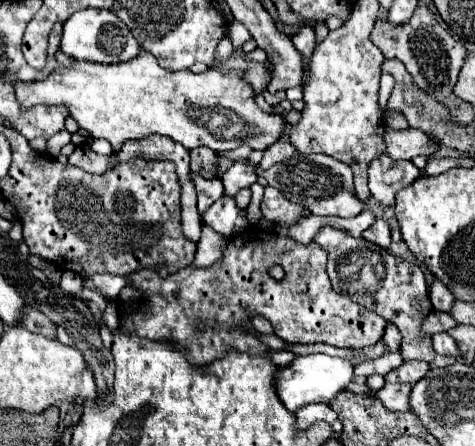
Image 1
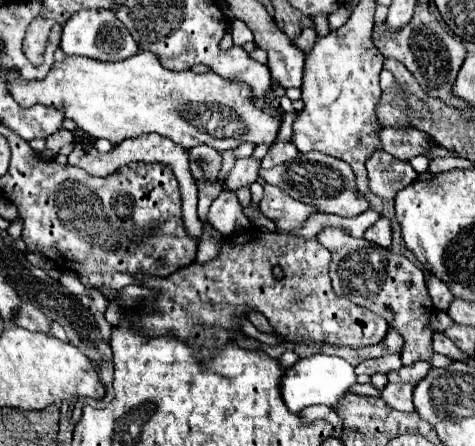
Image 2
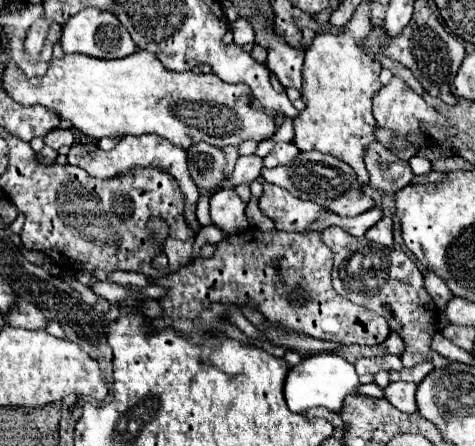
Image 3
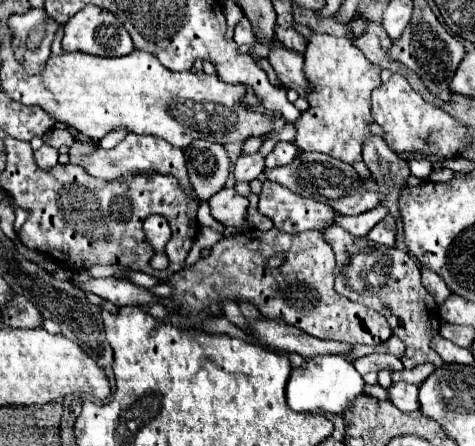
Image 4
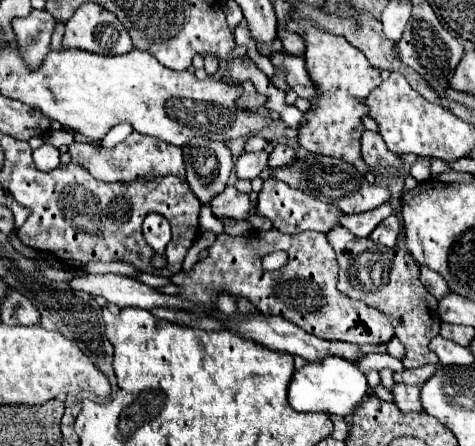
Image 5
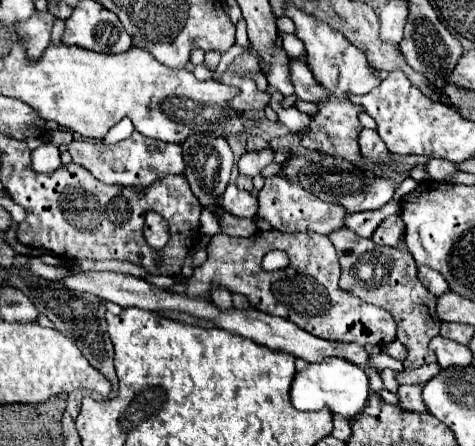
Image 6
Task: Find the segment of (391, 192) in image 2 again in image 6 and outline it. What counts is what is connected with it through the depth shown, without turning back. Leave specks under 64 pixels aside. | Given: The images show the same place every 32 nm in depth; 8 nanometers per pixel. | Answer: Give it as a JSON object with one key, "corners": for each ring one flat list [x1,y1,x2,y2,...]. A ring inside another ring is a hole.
{"corners":[[364,128,360,132,360,136,358,136,358,142,360,142,360,152,362,152,362,156,366,160,370,160,370,162,382,162,382,164,390,166,392,158,388,154,388,148,386,148,386,144,380,140,380,136,374,130]]}

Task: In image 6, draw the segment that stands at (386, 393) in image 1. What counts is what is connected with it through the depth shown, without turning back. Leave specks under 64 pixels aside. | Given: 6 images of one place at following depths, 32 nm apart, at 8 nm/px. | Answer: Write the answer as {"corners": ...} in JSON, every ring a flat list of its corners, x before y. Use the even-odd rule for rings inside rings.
{"corners":[[400,386,398,400,402,402,402,408,408,412,428,412,422,400,422,388,420,386]]}

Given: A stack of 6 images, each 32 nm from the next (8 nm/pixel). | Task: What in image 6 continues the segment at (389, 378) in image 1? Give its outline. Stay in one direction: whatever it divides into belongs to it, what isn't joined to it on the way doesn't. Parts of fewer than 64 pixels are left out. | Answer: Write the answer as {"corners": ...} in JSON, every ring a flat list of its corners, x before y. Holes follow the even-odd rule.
{"corners":[[426,364,426,366,420,366,416,370,404,370,396,376,396,380,400,384,418,384,418,386,424,386,430,378,436,376,436,372,440,372,440,366,438,364]]}

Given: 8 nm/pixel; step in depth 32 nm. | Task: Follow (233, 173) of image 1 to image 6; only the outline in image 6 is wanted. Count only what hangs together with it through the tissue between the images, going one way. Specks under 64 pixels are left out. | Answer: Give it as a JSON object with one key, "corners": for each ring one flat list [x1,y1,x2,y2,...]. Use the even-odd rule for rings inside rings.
{"corners":[[264,148,264,150,258,150,258,152,246,152,238,160,238,172,246,174,246,176,256,176,272,160,274,160,274,150,272,148]]}

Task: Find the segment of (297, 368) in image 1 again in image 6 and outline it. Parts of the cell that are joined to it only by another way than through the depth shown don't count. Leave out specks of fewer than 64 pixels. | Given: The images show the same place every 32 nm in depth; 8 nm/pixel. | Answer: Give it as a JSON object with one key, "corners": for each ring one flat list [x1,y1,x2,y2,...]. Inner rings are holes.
{"corners":[[328,358,322,360,320,364,308,364,306,370,296,374,294,384,290,388,290,398,296,410,310,412,328,406,334,414,348,416,348,418,354,418,364,412,368,396,370,396,370,382,366,372,342,358]]}

